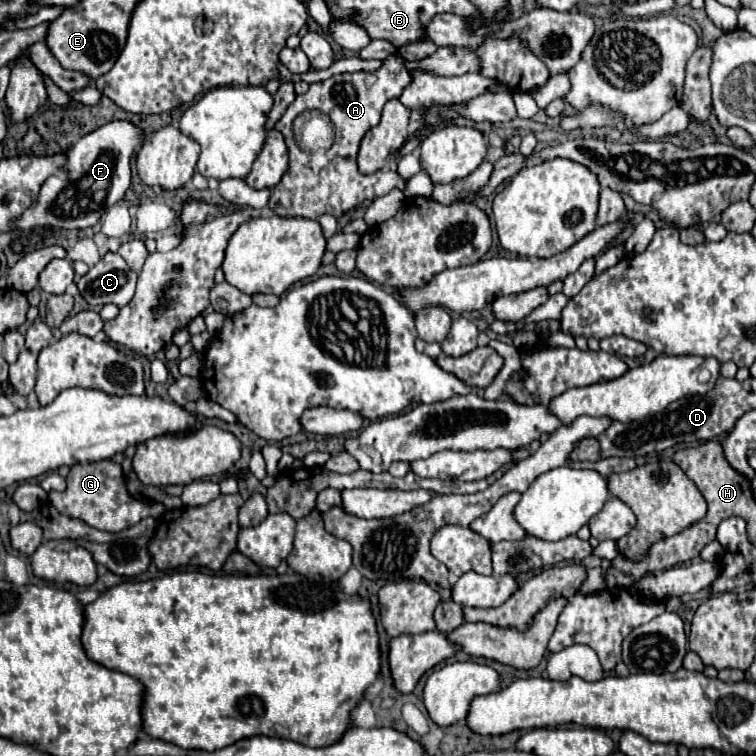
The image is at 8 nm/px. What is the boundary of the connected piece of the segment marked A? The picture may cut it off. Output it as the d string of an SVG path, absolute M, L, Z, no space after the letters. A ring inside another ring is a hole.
M389 55L383 67L373 73L333 75L327 81L309 85L309 91L305 95L297 95L297 99L287 107L283 117L275 123L275 129L283 133L285 145L289 149L289 171L283 175L279 185L271 189L269 209L279 217L317 219L325 213L341 217L343 213L359 207L363 201L373 201L375 197L389 193L393 187L405 189L405 179L401 179L401 175L393 171L377 171L371 175L359 173L357 151L365 131L379 123L383 105L393 97L401 97L411 79L413 77L405 69L401 59L393 59L393 55ZM305 109L319 109L327 113L335 125L335 143L325 153L305 153L293 141L291 123Z

